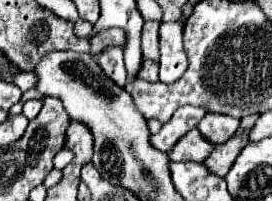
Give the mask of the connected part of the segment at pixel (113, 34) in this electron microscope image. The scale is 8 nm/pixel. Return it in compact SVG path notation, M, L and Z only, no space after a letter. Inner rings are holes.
M105 29L97 37L91 39L91 51L103 53L107 47L125 47L125 33L123 29Z

